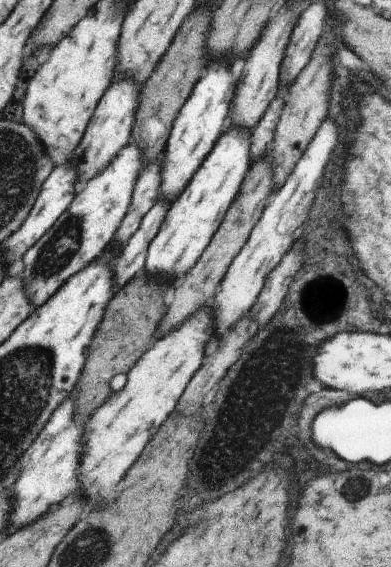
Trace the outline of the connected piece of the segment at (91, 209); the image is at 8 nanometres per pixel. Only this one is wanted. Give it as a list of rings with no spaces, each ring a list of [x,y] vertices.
[[[135,143],[128,144],[100,176],[81,186],[67,212],[25,255],[24,289],[34,308],[52,300],[72,276],[105,253],[132,203],[137,181],[145,167],[143,153]]]

